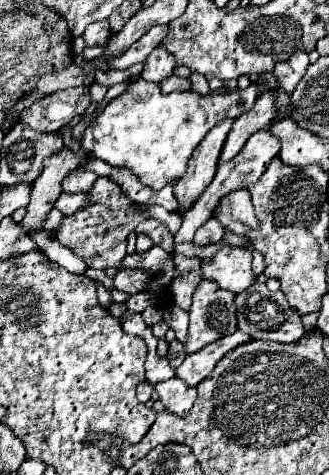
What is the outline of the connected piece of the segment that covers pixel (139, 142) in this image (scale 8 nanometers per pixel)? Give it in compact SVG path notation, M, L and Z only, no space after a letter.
M138 78L120 98L112 100L104 112L100 112L92 126L84 132L82 138L82 150L88 152L90 156L96 156L112 166L122 166L132 170L142 184L160 190L160 186L174 184L184 176L186 162L192 156L194 148L202 142L202 138L208 134L216 122L231 118L236 119L254 106L256 100L256 84L250 84L246 90L236 90L236 92L210 92L208 96L200 96L192 90L188 92L172 92L172 94L162 94L158 84L146 82Z

